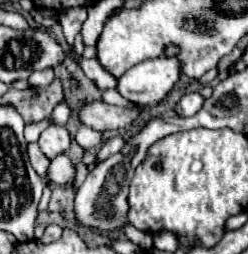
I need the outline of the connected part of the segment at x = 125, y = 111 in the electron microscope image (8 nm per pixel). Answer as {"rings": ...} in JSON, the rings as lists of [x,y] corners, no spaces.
{"rings":[[[91,102],[85,104],[79,112],[79,118],[85,126],[95,128],[99,132],[107,130],[119,130],[131,124],[141,112],[139,110],[129,110],[129,108],[119,108],[119,106],[109,106],[105,102]]]}

